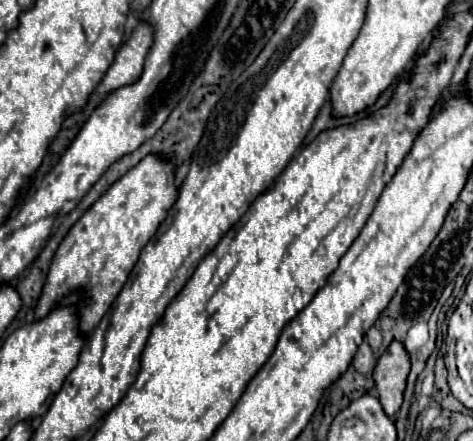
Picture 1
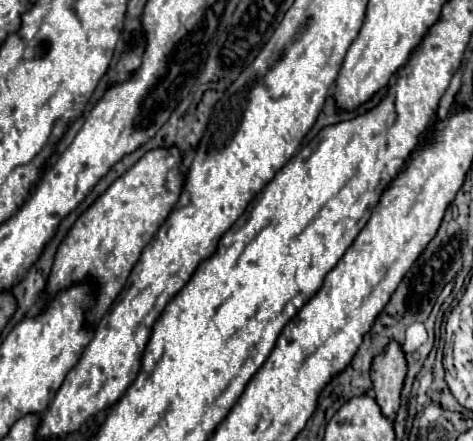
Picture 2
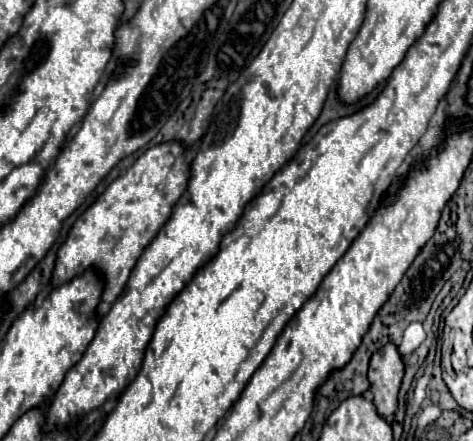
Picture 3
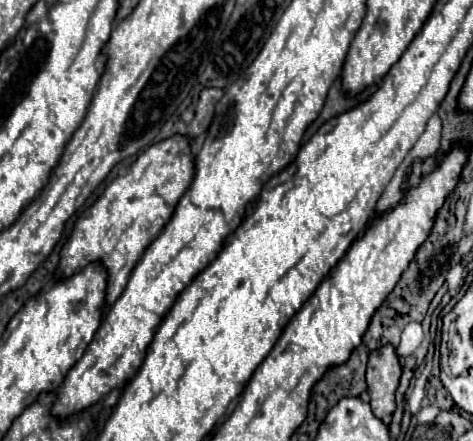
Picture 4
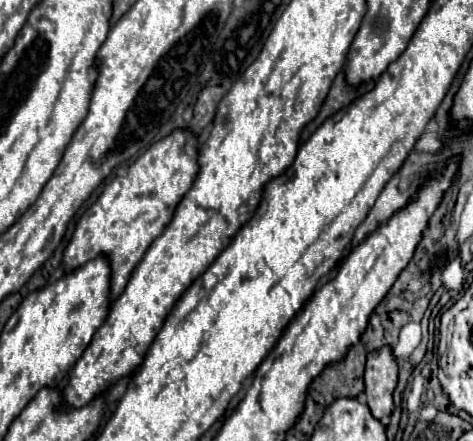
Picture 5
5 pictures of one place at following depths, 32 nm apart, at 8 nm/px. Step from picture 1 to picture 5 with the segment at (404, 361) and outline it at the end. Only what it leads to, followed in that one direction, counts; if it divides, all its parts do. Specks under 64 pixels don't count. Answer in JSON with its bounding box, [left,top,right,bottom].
[364,346,398,424]

